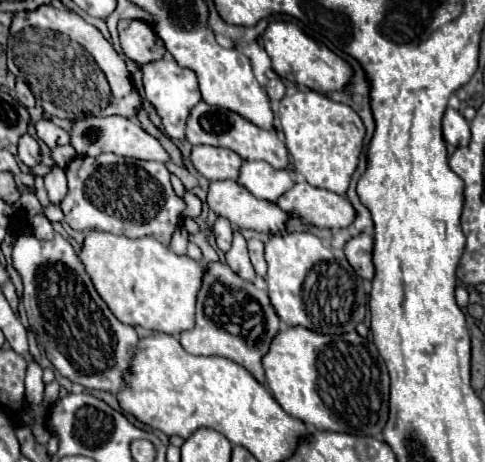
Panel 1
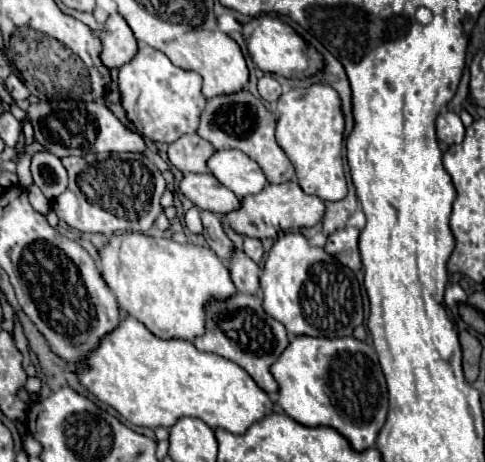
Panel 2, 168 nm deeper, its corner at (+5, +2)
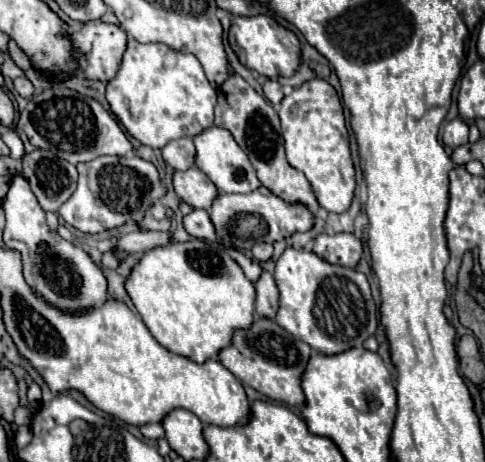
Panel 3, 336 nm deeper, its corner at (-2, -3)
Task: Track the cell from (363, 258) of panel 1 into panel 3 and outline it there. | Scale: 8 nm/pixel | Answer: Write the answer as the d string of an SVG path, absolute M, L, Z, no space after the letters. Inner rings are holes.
M320 234L314 242L314 254L326 262L356 268L362 258L362 240L354 234Z

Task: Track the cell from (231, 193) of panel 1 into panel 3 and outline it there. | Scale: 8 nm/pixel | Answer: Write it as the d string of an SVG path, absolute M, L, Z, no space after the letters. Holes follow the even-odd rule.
M190 168L186 172L176 172L174 174L174 190L192 208L202 208L210 210L212 202L220 194L216 184L200 170L200 168Z

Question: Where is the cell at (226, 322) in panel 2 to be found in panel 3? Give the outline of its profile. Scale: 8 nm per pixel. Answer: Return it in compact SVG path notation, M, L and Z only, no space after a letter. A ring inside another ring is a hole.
M254 316L250 328L240 328L234 332L230 346L218 352L220 364L224 364L240 382L252 386L254 390L262 392L264 396L290 404L302 406L304 394L300 388L300 374L304 372L304 364L312 356L312 348L292 334L284 332L272 318Z

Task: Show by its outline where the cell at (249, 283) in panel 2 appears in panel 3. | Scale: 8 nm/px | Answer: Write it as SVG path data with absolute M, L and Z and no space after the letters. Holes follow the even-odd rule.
M262 270L260 278L254 282L256 288L256 314L272 318L276 314L278 304L278 288L268 270Z

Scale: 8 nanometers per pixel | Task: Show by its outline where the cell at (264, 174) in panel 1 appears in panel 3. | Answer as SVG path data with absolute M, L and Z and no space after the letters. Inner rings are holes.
M208 128L208 132L202 132L200 136L194 136L196 144L196 166L218 186L222 194L232 192L252 192L260 188L260 180L256 178L256 170L252 162L248 160L246 152L232 140L230 132L224 132L222 128Z

